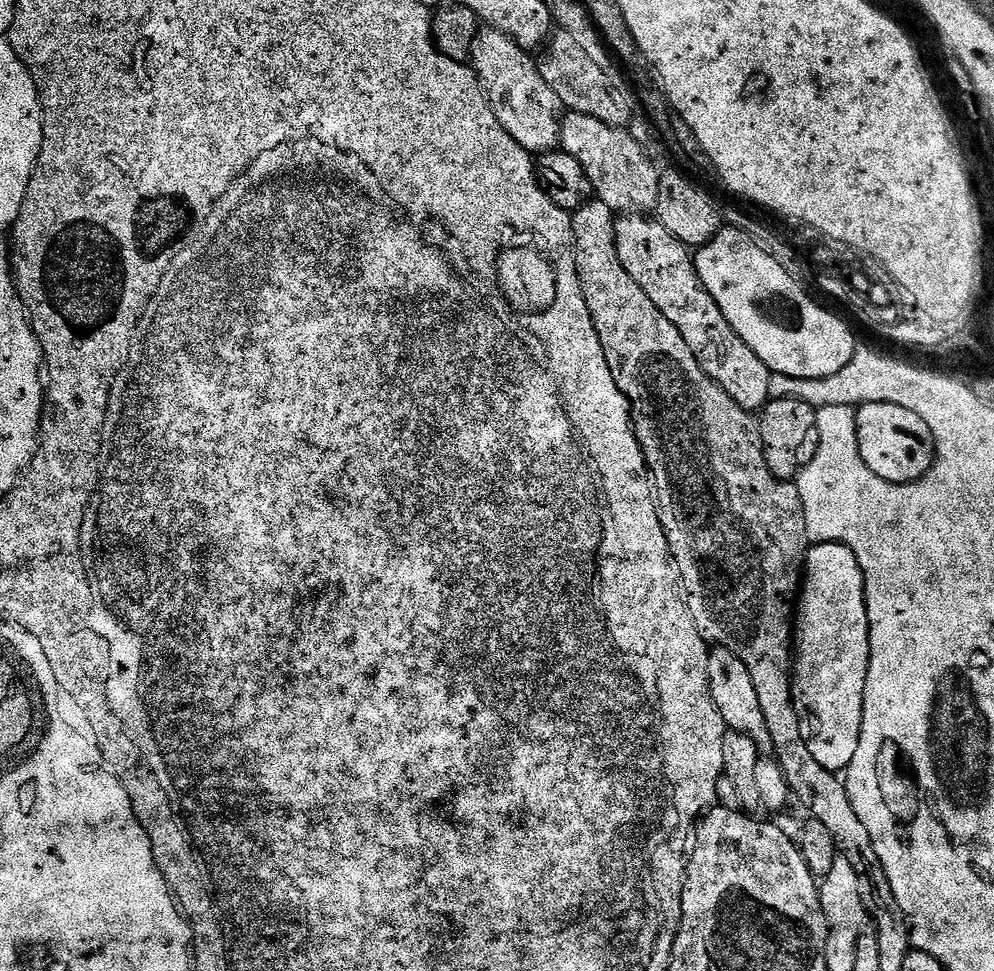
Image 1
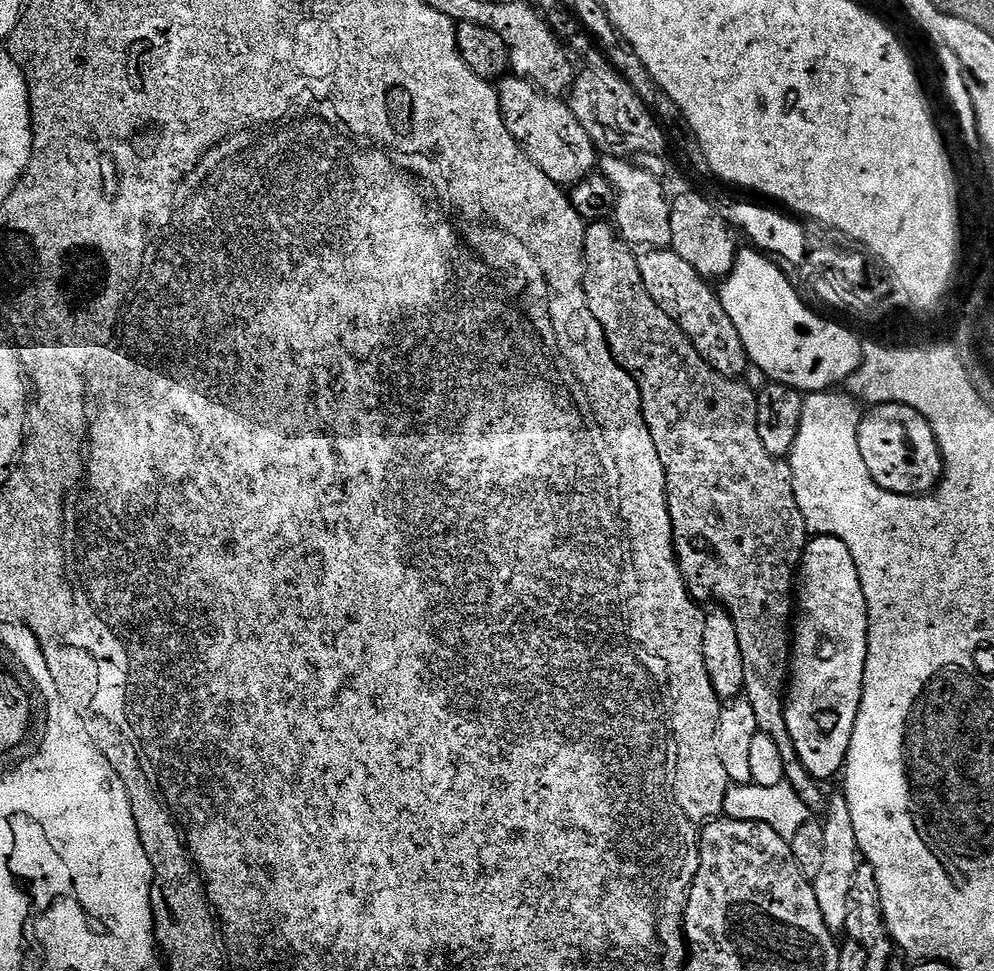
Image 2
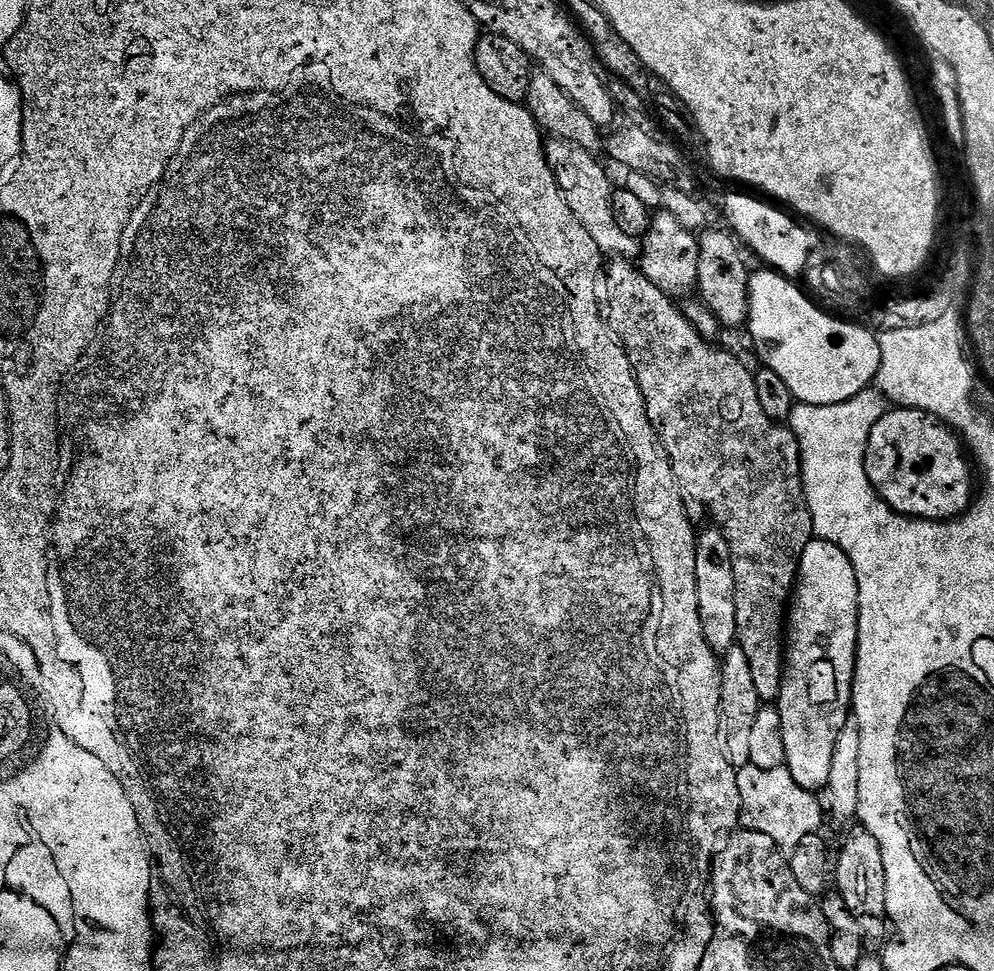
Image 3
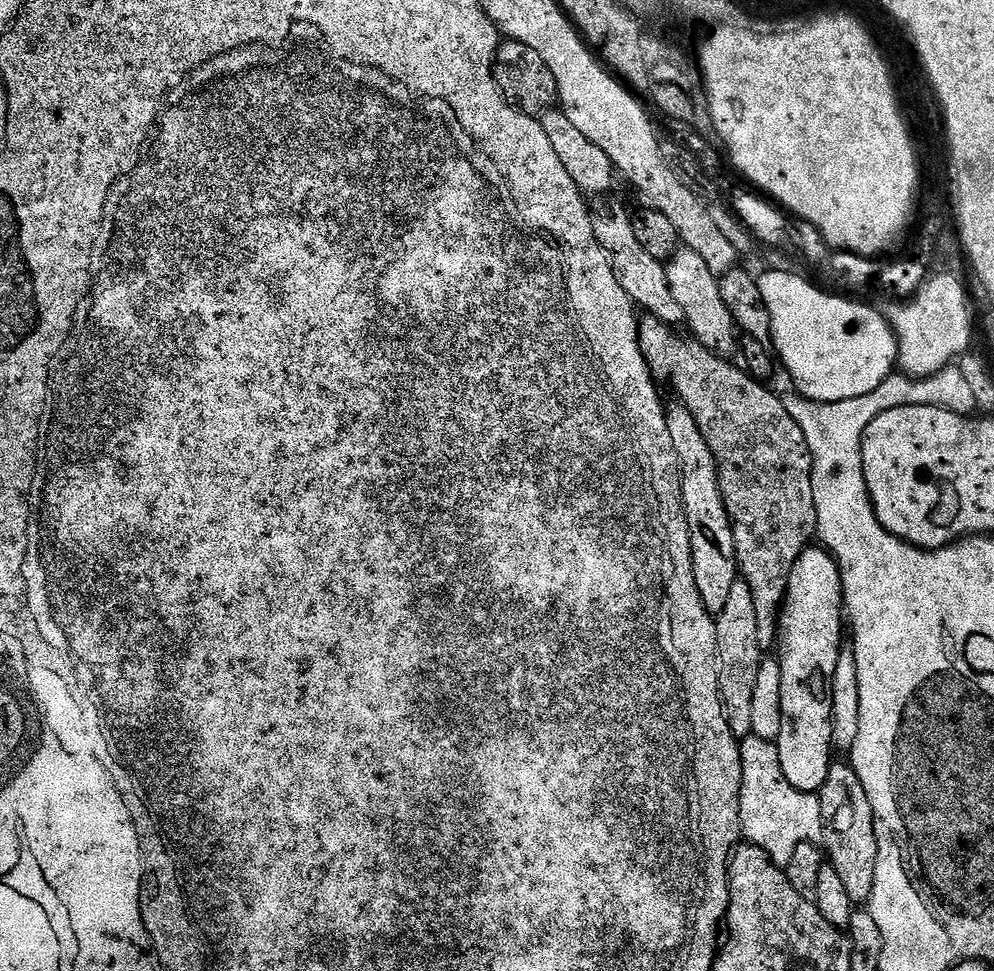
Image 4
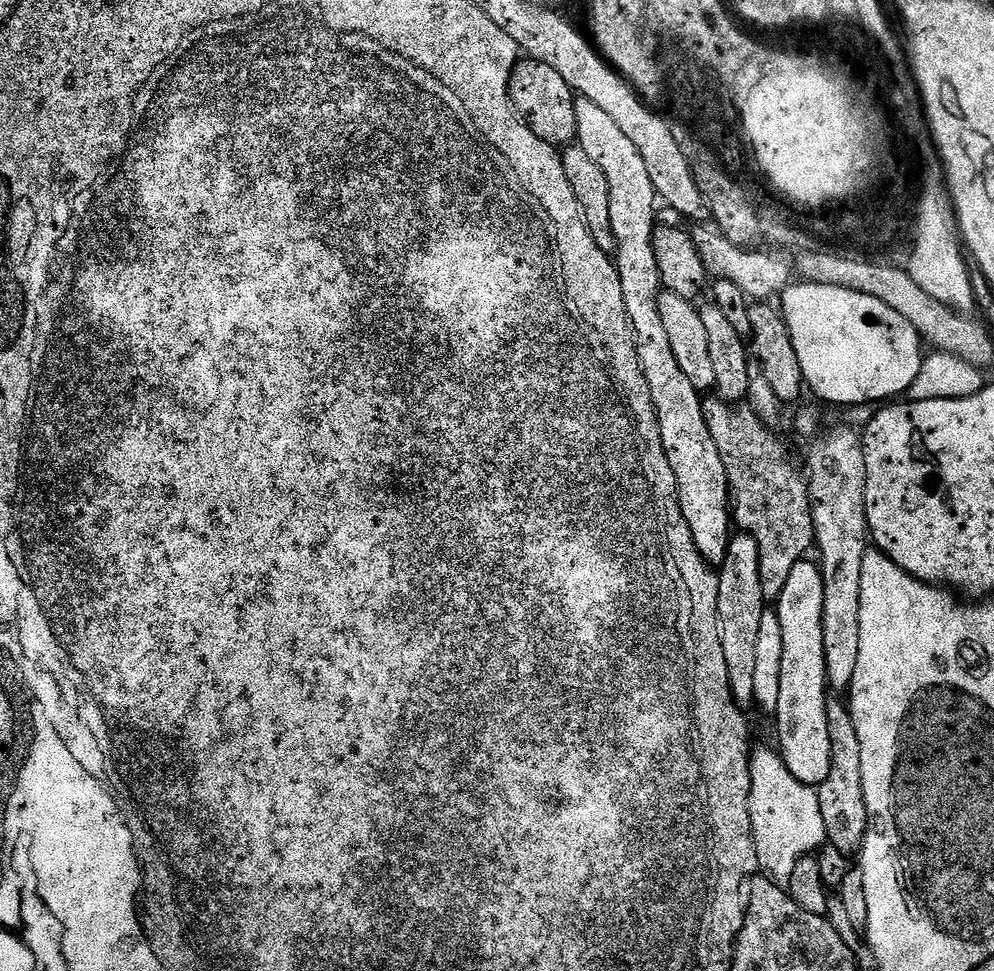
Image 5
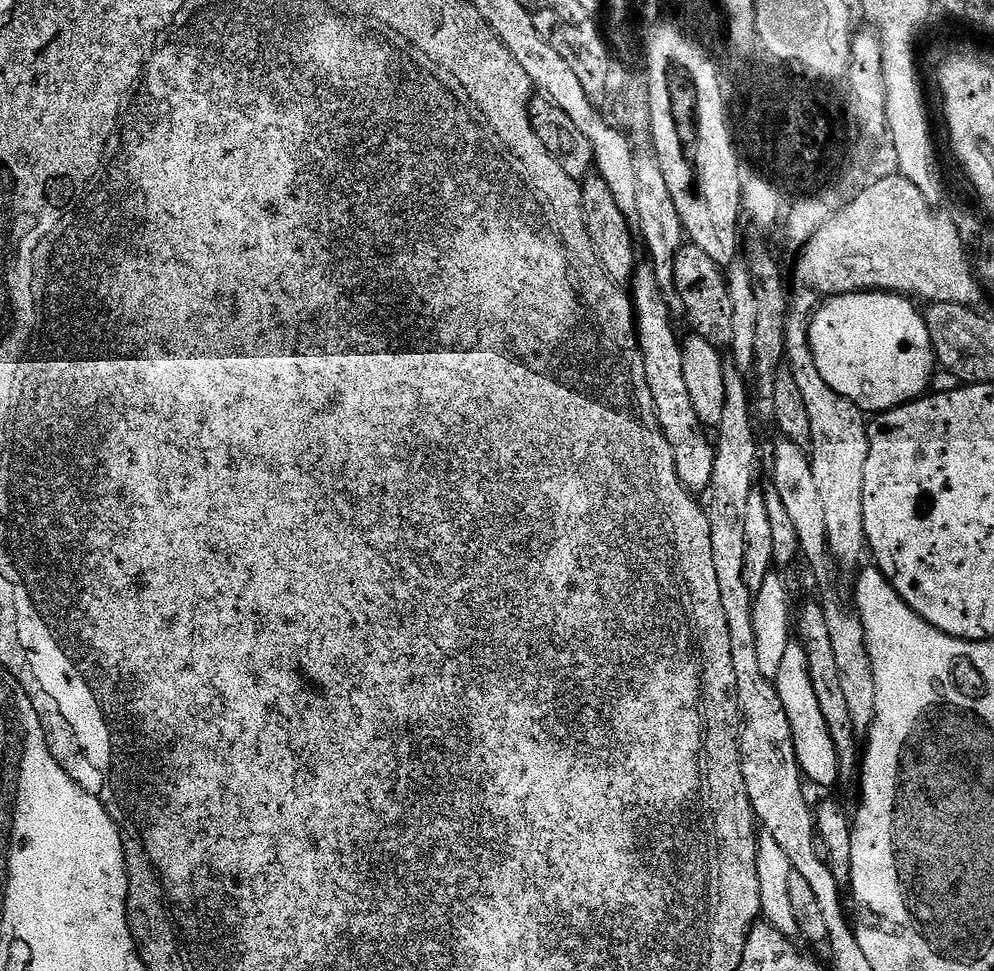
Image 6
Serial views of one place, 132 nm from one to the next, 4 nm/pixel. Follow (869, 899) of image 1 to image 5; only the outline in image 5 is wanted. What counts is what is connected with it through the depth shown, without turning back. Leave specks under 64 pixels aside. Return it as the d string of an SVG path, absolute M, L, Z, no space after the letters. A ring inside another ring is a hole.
M719 398L704 400L704 417L706 426L714 438L714 446L722 454L722 462L728 475L730 507L735 527L750 534L758 542L760 569L762 570L762 594L765 601L775 602L780 599L782 589L786 587L786 578L790 570L798 566L800 560L813 551L815 541L814 518L812 517L812 499L808 493L808 481L805 473L792 461L788 448L780 436L775 436L773 429L760 419L760 415L750 406L737 410L733 405L724 403Z

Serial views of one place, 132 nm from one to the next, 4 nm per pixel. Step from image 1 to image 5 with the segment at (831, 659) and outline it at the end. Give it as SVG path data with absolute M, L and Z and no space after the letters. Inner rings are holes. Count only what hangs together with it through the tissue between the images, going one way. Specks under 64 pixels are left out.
M808 558L800 560L798 566L790 570L786 587L774 604L778 622L782 622L782 687L774 720L776 732L780 735L778 751L786 762L786 770L790 770L798 782L818 786L826 782L826 774L830 774L830 730L826 730L826 702L830 699L830 689L826 674L826 645L822 642L822 602L826 599L824 572L819 563L811 564L810 561Z

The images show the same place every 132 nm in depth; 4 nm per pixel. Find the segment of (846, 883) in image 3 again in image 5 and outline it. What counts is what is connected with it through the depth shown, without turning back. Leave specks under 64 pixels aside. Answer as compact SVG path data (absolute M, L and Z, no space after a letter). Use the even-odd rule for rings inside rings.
M832 698L826 702L826 730L830 730L830 774L826 774L826 782L818 785L818 802L822 806L822 822L826 822L828 844L851 857L863 848L868 829L866 794L862 790L862 745L858 742L858 729L850 714L845 715L844 720L836 720L836 700Z

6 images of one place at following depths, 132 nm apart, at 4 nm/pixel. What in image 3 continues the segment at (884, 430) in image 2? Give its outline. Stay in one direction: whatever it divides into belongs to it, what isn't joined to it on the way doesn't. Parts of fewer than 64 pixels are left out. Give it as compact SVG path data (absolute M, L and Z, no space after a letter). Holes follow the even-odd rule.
M901 406L889 410L870 434L864 461L876 493L904 516L953 520L974 499L974 468L959 435L929 412Z

